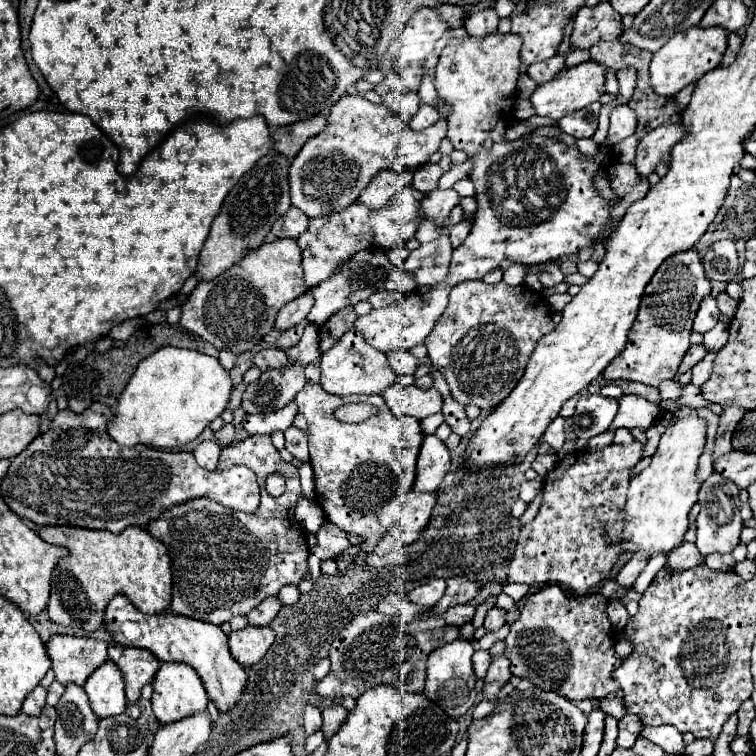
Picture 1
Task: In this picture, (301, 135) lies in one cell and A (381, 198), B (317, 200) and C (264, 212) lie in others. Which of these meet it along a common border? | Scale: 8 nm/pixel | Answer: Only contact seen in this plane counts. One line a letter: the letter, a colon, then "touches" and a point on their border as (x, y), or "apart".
A: apart
B: touches (312, 136)
C: touches (281, 154)

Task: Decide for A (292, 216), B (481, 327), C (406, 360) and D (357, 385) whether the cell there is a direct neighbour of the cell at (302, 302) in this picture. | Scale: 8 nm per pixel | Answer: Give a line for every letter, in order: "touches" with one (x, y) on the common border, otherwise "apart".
A: apart
B: apart
C: apart
D: apart

